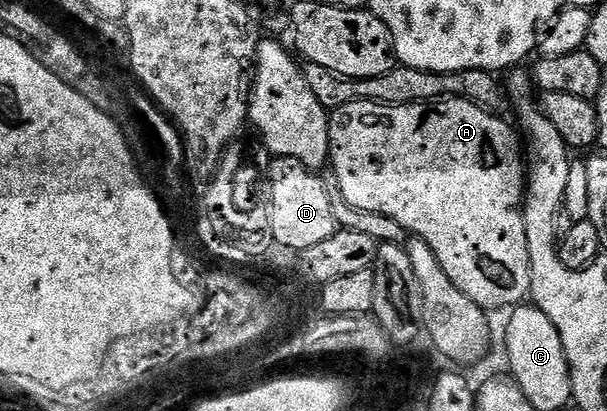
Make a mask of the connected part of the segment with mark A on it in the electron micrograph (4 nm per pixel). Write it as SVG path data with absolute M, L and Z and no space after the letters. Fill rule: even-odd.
M447 98L436 102L426 102L416 106L384 106L382 102L352 102L351 104L343 104L343 108L332 111L329 115L329 160L328 165L333 166L333 174L335 184L341 189L343 200L351 208L359 208L363 212L375 212L387 216L391 220L397 221L400 226L405 229L406 235L423 240L427 244L427 248L431 248L431 252L435 252L435 256L439 259L439 264L443 264L443 272L447 276L451 276L451 284L455 284L455 288L459 288L459 292L463 292L471 300L475 300L475 304L479 304L481 309L486 312L494 312L493 310L501 310L504 306L508 308L516 307L518 304L524 303L530 297L529 285L531 284L531 264L527 256L527 232L523 228L523 216L521 215L521 203L525 193L525 171L527 169L523 161L523 146L519 141L519 134L516 129L513 130L505 123L504 117L491 114L481 106L476 106L474 102L468 102L466 98Z

